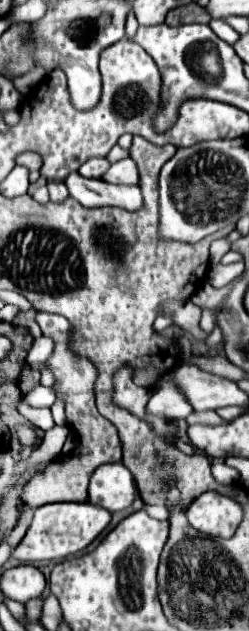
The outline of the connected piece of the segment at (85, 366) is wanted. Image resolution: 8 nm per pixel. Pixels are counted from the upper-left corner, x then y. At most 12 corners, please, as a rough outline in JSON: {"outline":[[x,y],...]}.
{"outline":[[38,312],[50,372],[80,444],[22,486],[22,500],[86,502],[92,472],[122,460],[94,404],[96,368],[66,346],[70,322]]}

